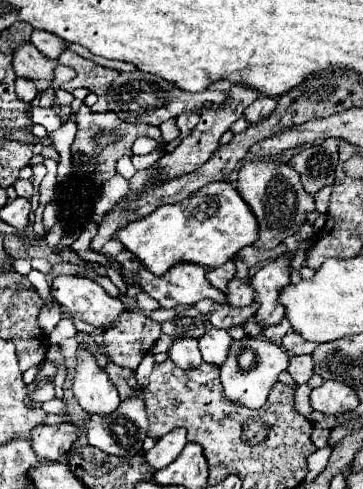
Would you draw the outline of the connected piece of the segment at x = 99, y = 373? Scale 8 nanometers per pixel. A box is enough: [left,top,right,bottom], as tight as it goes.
[70,347,120,413]

